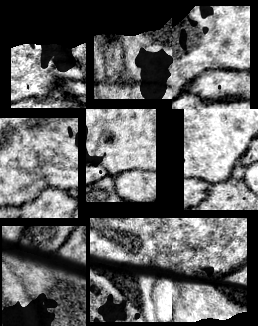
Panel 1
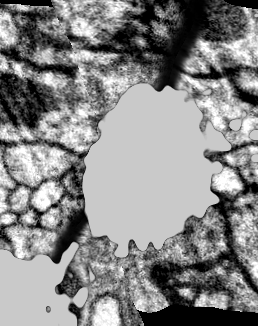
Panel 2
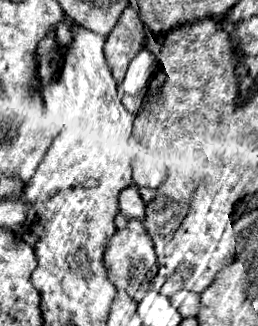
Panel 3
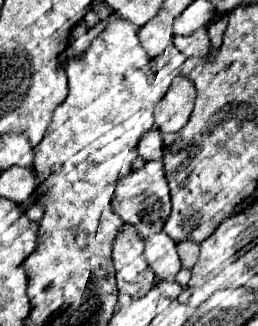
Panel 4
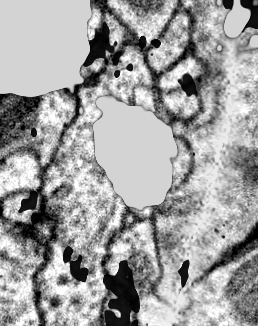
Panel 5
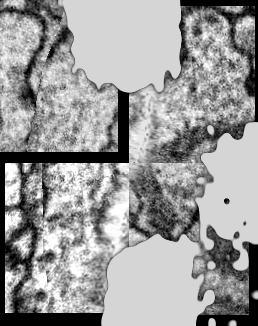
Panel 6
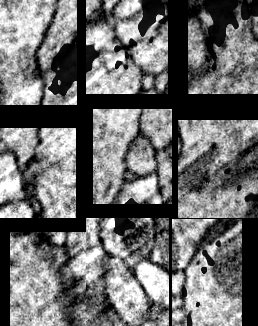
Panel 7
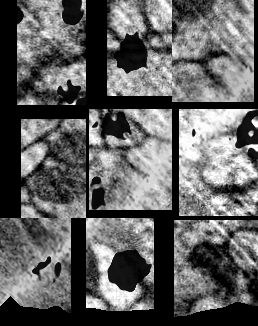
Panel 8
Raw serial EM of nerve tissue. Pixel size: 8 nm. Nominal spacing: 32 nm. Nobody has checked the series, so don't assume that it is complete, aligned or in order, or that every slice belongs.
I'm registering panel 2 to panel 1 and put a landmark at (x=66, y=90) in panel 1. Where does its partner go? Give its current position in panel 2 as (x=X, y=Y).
(x=127, y=41)

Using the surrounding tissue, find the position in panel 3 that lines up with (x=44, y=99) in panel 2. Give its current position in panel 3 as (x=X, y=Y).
(x=68, y=321)

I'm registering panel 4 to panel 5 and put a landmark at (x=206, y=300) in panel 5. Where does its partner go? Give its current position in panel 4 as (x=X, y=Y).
(x=211, y=254)

